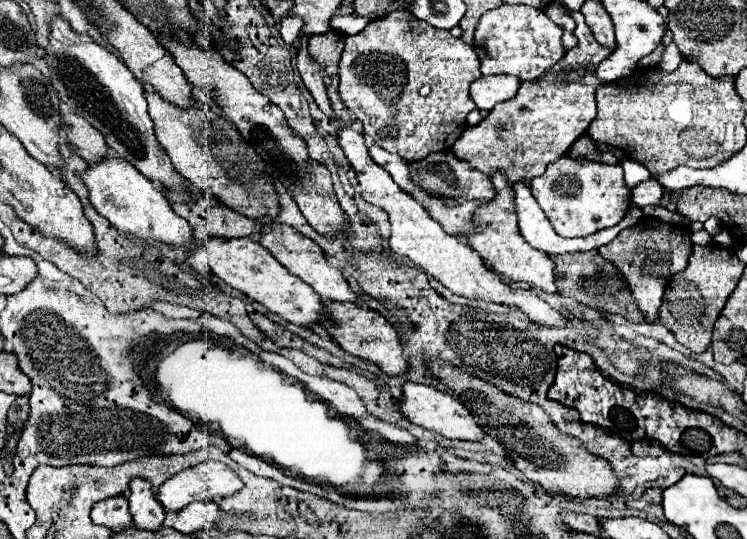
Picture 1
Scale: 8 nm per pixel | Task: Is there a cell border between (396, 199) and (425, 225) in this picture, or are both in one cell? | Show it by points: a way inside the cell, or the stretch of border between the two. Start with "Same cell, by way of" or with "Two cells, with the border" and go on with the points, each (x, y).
Same cell, by way of (412, 210)

